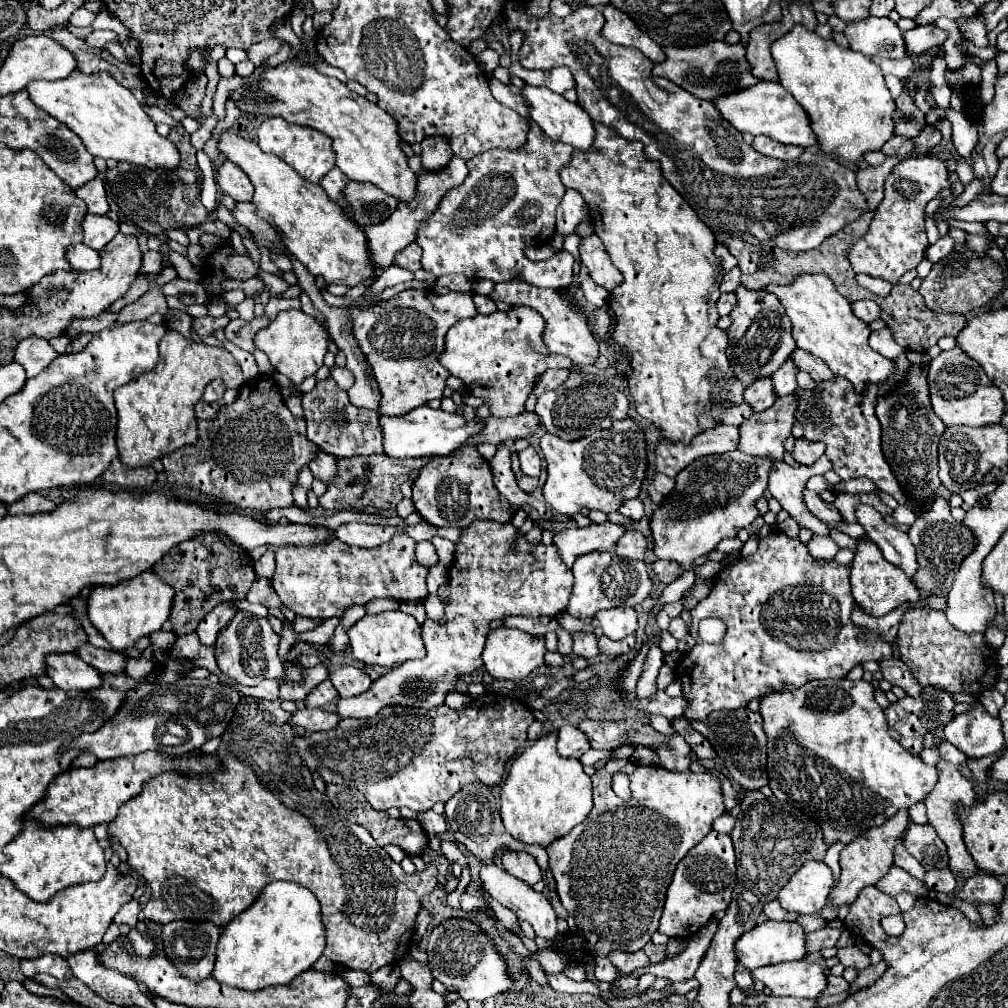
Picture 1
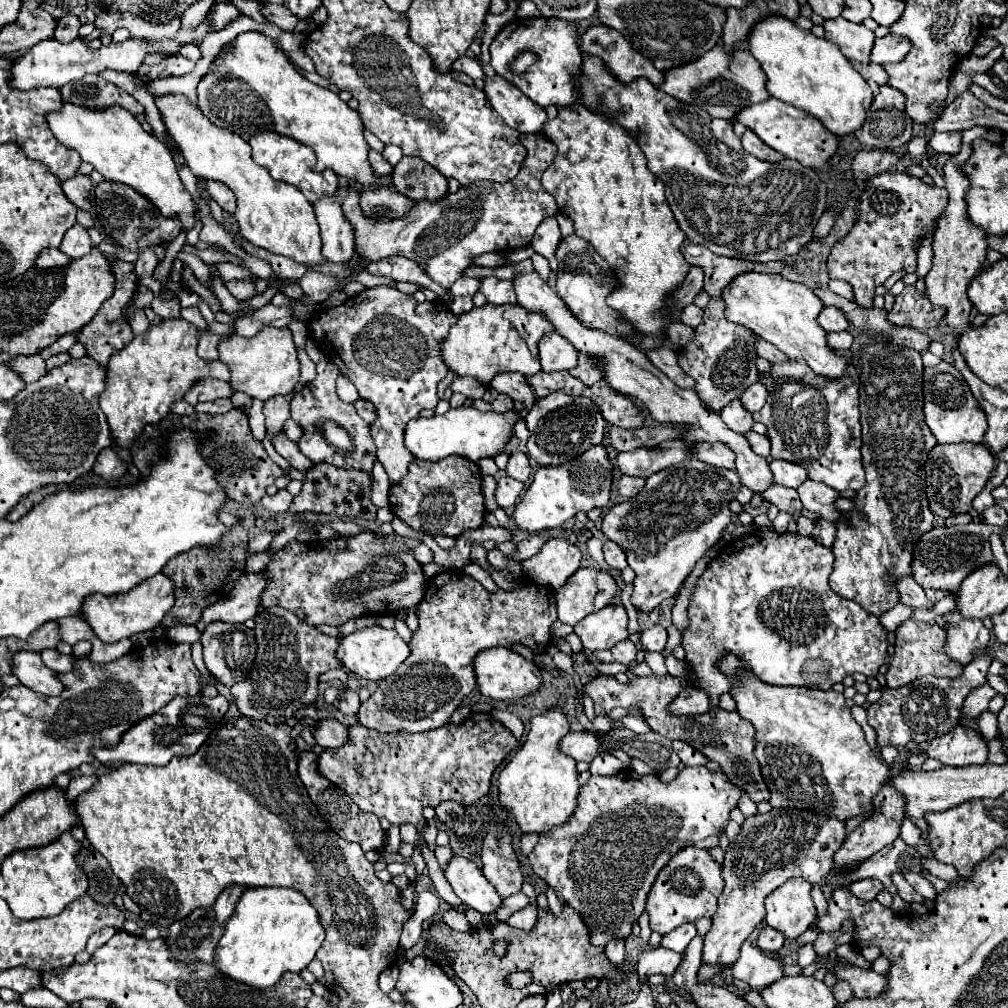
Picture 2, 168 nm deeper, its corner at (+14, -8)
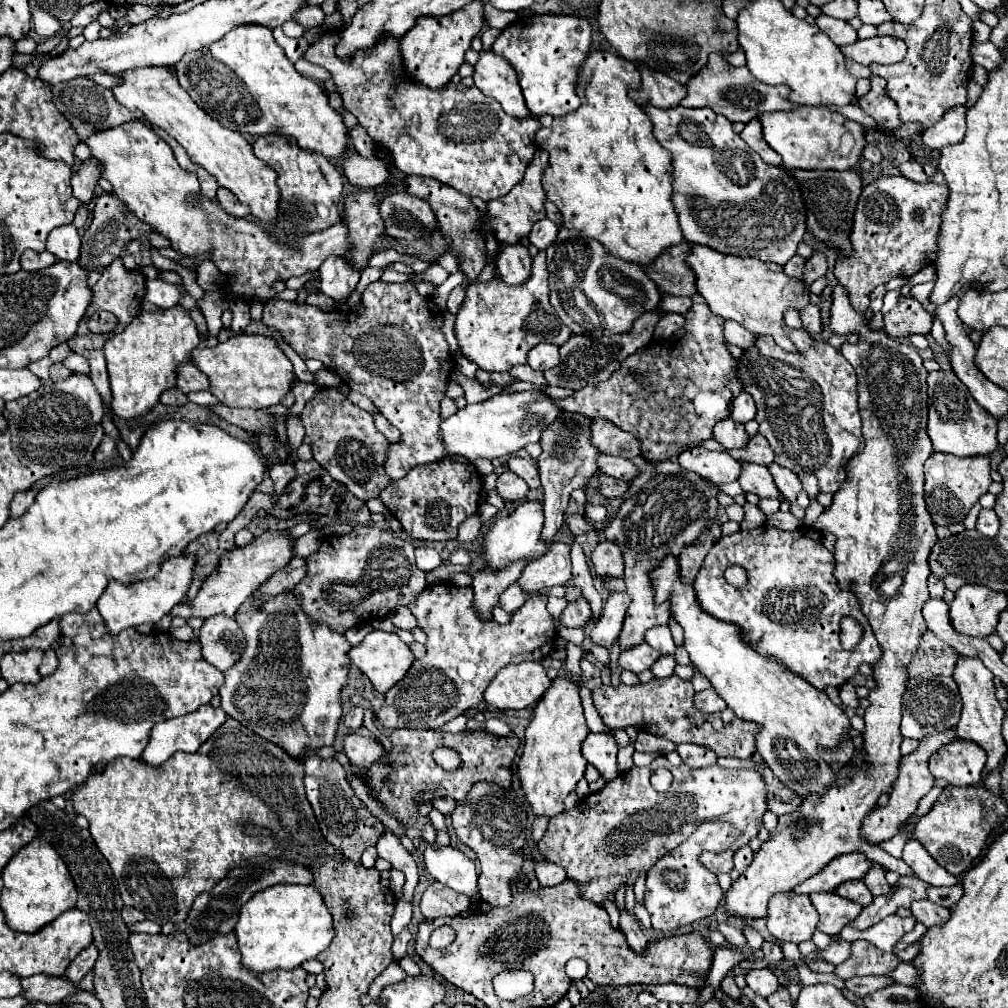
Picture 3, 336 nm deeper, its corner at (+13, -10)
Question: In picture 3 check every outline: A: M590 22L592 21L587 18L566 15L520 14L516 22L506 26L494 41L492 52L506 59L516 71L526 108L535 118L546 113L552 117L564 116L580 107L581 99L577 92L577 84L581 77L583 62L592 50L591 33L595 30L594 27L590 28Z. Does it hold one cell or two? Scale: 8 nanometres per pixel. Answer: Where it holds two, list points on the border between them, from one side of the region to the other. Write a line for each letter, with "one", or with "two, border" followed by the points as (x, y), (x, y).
A: one

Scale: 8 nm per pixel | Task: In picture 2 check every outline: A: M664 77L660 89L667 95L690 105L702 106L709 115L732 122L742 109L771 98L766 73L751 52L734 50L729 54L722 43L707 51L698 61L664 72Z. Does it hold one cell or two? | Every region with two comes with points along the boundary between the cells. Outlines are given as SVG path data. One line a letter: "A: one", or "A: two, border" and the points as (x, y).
A: one

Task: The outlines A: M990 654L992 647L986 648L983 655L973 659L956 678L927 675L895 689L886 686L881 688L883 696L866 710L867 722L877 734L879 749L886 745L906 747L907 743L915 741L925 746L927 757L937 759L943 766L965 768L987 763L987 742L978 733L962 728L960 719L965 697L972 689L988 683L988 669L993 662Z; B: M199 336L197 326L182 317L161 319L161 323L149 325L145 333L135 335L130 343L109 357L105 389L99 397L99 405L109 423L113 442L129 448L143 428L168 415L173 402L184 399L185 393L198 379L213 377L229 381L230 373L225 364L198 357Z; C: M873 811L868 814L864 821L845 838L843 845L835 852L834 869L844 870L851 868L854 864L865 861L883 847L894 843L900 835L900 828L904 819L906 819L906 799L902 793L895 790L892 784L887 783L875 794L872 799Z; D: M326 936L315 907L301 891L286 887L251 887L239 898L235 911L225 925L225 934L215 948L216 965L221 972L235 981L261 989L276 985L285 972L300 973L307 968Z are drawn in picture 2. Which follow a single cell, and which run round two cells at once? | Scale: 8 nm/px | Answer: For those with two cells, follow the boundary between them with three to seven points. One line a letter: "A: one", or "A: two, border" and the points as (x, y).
A: two, border (959, 724), (955, 724), (943, 735), (932, 738), (924, 745)
B: one
C: one
D: one

